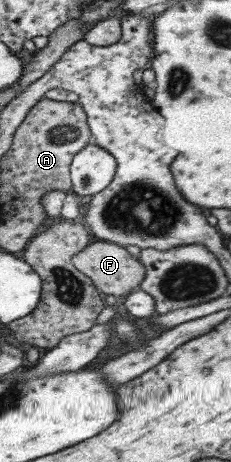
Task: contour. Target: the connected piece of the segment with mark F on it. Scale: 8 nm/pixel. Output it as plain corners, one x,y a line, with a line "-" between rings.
109,241
91,242
84,251
76,254
74,262
76,267
92,278
97,288
106,295
123,296
143,283
146,277
146,266
139,259
133,258
133,254
129,254
129,250
124,246

